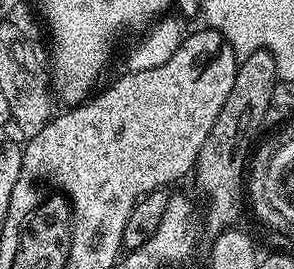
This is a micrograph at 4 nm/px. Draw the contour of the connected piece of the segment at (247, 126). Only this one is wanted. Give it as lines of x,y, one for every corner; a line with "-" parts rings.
256,49
251,55
240,58
227,103
223,103
223,111
219,111
219,119
215,119
211,135
207,135
207,143
203,143
199,151
195,178
197,177
198,187
209,196
209,206
203,209
203,221
213,231
233,227
240,222
237,220
241,217
243,182
246,180
247,162
251,156
249,136
253,129
264,123
265,112
270,112
278,80
275,59
266,49

